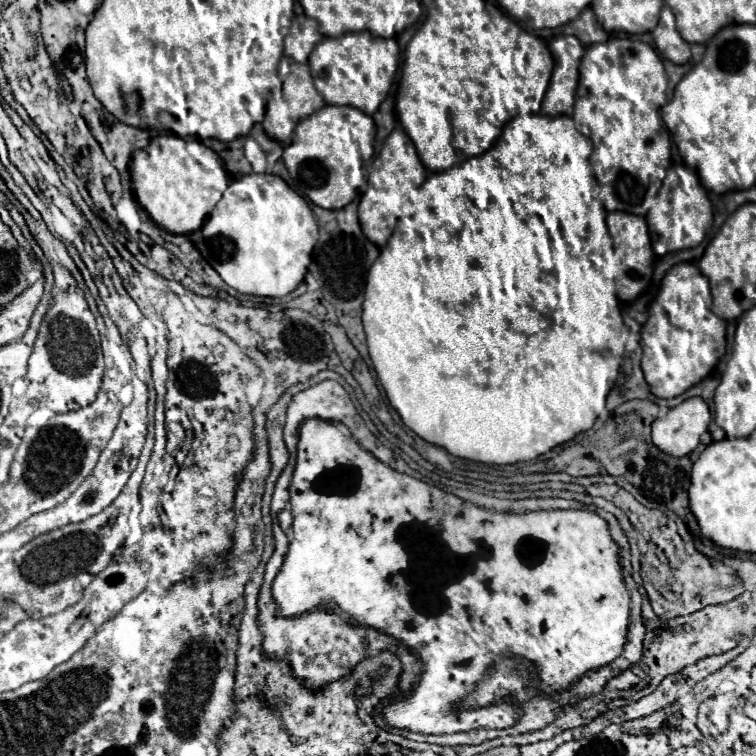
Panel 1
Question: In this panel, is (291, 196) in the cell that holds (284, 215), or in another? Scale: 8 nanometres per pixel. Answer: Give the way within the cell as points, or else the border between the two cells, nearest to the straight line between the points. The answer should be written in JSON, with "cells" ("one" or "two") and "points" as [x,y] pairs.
{"cells":"one","points":[[290,206]]}

